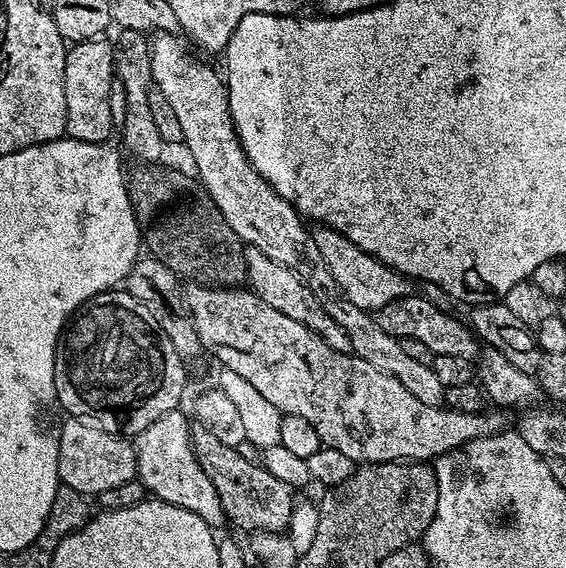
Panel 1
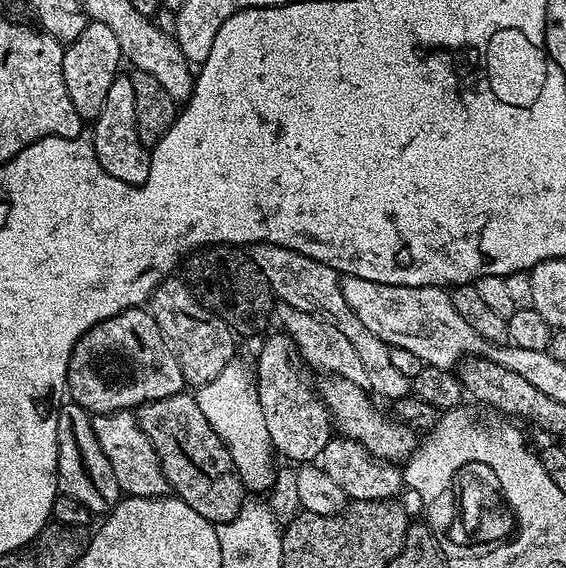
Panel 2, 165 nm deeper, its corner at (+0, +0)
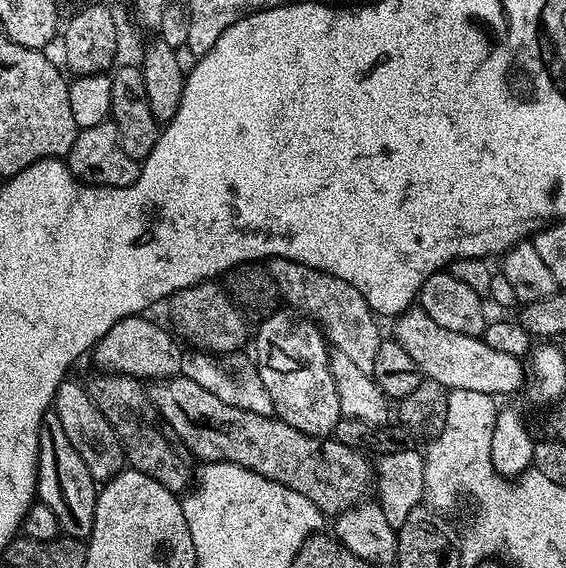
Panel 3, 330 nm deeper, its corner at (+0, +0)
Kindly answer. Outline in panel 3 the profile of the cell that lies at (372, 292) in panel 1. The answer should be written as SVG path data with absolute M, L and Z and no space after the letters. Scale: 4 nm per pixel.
M413 306L407 312L395 317L396 333L394 339L417 363L418 368L429 380L438 382L447 390L478 390L493 398L501 398L507 392L516 392L526 380L526 364L519 356L502 354L486 346L484 339L466 334L454 334L454 330L445 330L438 326L419 306Z

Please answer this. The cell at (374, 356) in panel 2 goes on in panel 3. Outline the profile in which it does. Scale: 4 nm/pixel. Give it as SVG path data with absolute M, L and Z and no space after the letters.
M274 256L267 261L266 267L270 278L274 278L278 286L283 303L315 320L325 340L335 351L346 354L346 358L351 358L361 370L372 374L382 334L376 325L378 317L366 298L362 298L350 282L342 282L342 278L334 278L334 274L302 266L302 262Z

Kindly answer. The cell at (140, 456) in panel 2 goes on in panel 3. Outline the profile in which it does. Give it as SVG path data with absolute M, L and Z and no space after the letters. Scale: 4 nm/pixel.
M66 378L58 386L56 396L52 399L52 408L58 422L62 422L62 430L66 430L66 438L70 438L70 446L74 446L74 450L78 450L82 457L82 462L86 462L86 470L90 470L97 482L107 482L125 467L124 447L120 445L120 439L117 438L110 422L106 422L98 406L94 406L88 396L87 387L72 379Z

